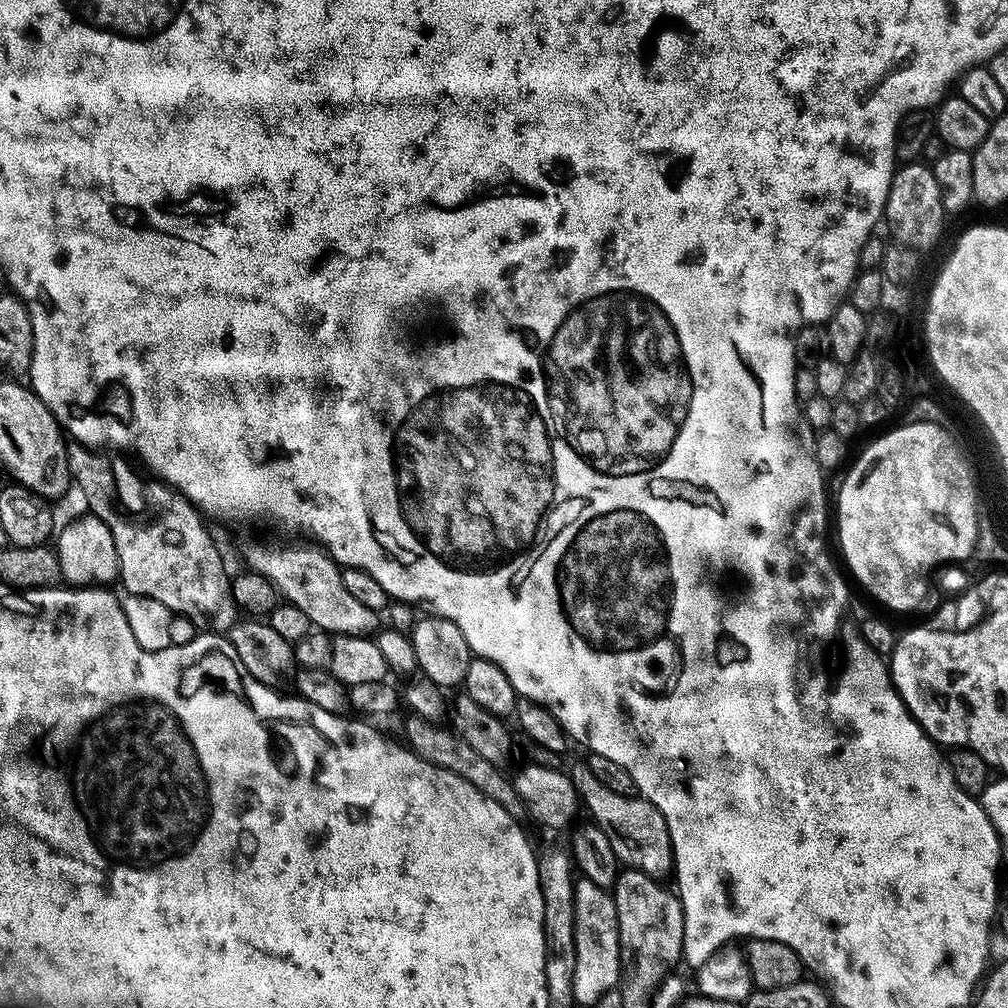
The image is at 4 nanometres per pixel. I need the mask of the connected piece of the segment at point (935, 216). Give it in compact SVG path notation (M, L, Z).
M901 163L897 167L896 172L892 175L892 185L883 214L886 224L888 220L889 230L896 235L893 237L913 250L934 247L944 232L944 219L946 219L938 182L934 182L931 167L927 163L919 163Z

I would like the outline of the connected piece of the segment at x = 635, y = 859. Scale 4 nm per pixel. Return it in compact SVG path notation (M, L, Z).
M580 762L570 768L572 785L576 788L576 795L588 807L591 823L606 834L610 846L614 850L617 861L628 868L637 868L648 876L664 878L674 868L672 859L672 838L664 821L664 815L648 800L633 794L623 796L614 794L614 790L606 790L598 778L588 769L587 763Z

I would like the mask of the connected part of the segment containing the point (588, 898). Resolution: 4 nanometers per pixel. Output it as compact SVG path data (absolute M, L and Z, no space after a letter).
M583 878L574 886L574 998L577 1005L594 1006L602 994L613 991L620 983L620 939L618 938L618 914L612 893L607 888Z

